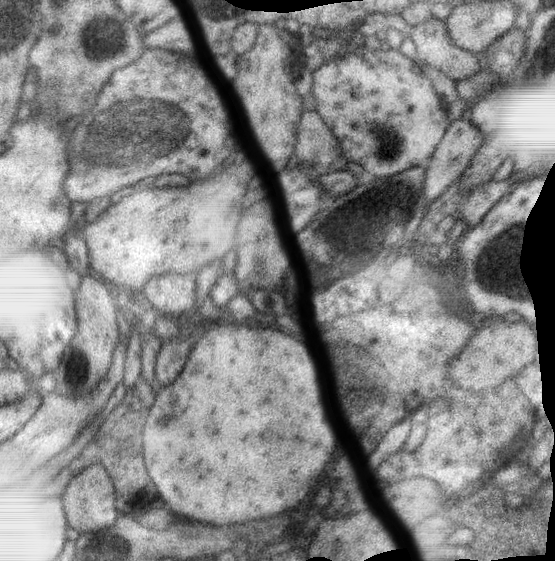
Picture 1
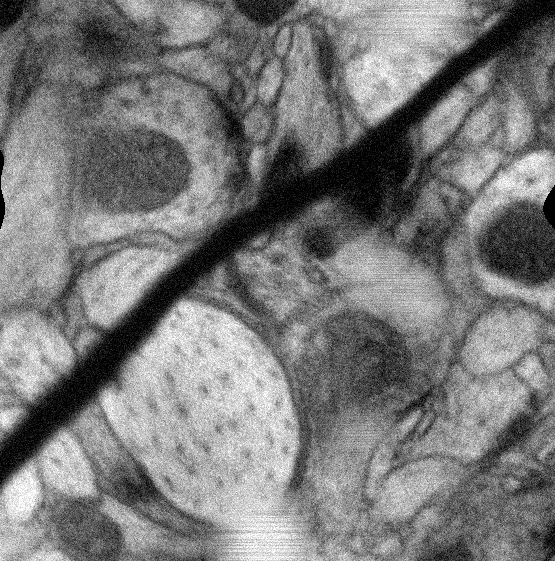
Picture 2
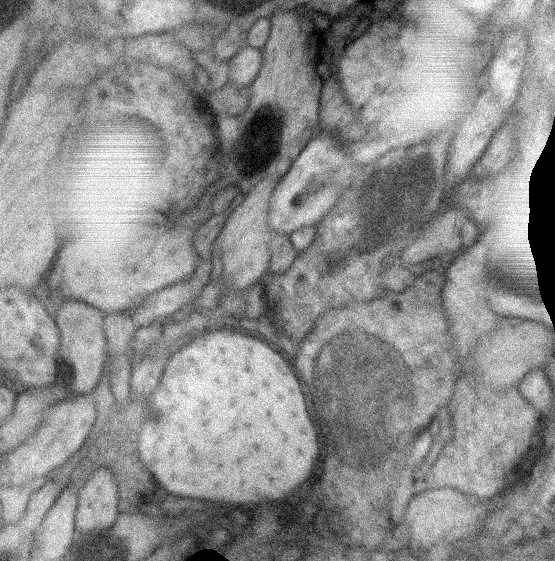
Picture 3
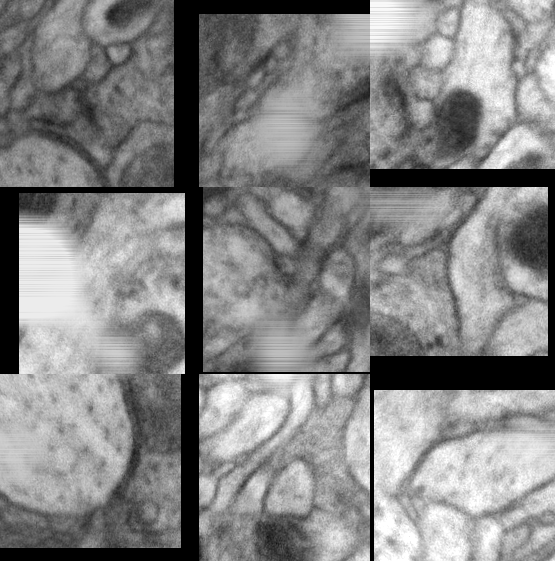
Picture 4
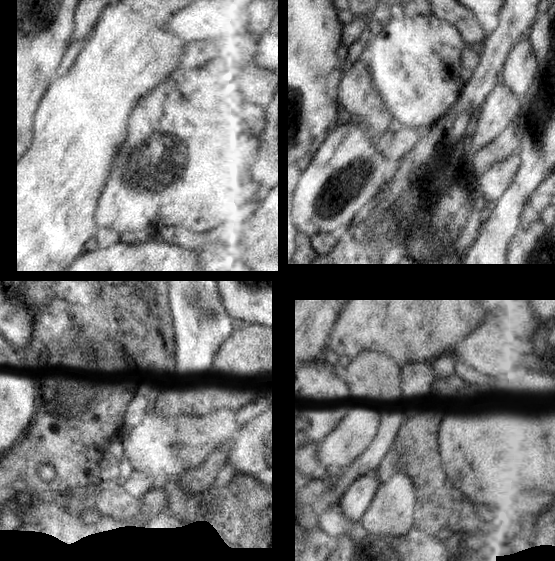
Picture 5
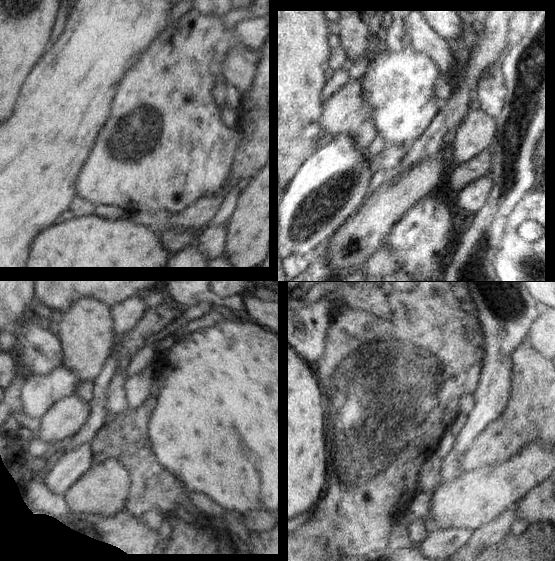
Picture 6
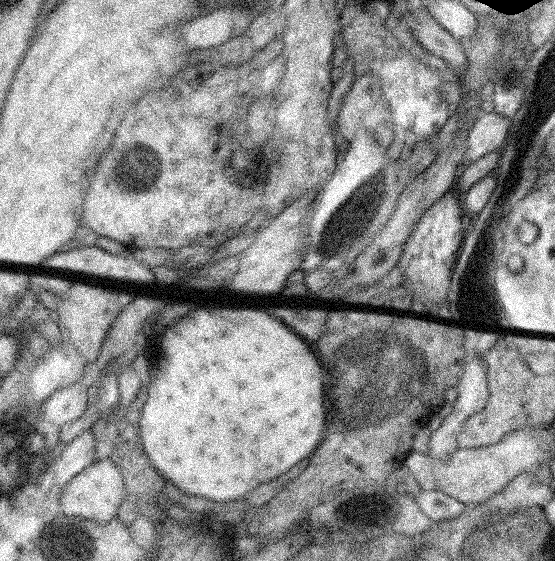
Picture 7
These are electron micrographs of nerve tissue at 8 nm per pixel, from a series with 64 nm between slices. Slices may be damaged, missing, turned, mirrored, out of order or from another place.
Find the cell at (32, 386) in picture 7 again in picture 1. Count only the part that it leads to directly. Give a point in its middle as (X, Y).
(7, 420)

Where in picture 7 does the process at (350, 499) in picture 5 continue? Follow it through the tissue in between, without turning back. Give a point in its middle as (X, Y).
(78, 456)

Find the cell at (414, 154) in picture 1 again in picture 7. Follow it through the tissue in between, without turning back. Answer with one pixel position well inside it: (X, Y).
(412, 90)

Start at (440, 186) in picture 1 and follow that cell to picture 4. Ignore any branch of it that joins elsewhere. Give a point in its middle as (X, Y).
(325, 309)

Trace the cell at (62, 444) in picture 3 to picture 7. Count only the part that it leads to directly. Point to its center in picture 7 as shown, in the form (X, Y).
(63, 407)

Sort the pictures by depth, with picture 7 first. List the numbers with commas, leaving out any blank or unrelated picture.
7, 6, 5, 4, 3, 2, 1

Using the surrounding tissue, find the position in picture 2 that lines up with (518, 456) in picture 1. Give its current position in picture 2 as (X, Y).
(516, 441)

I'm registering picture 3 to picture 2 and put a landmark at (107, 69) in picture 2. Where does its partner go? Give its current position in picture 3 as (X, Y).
(88, 68)

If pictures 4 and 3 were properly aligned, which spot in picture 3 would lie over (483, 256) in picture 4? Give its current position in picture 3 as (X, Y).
(479, 284)

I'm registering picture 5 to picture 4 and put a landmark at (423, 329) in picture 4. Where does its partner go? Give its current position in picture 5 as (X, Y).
(140, 349)

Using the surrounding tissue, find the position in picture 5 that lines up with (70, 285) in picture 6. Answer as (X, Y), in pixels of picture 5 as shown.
(365, 340)

